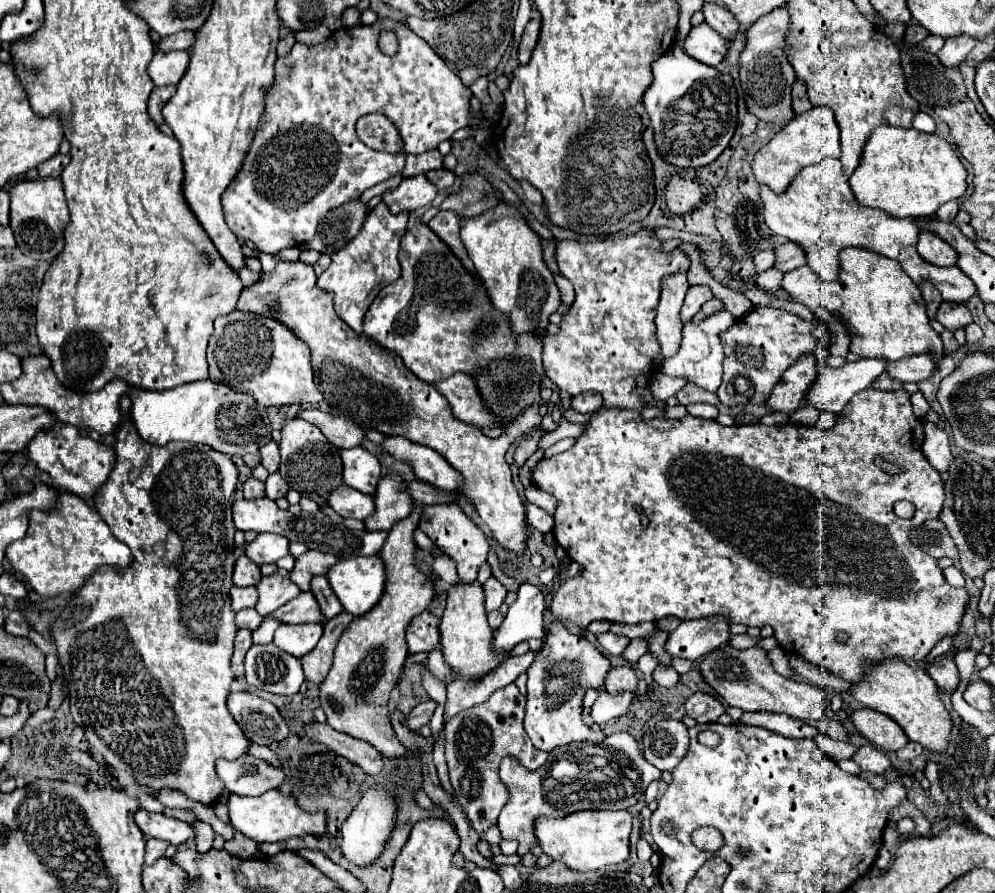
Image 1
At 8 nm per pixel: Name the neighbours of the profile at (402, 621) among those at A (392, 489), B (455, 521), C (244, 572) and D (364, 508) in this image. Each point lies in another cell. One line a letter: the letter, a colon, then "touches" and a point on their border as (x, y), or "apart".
A: touches (401, 519)
B: touches (421, 517)
C: apart
D: apart

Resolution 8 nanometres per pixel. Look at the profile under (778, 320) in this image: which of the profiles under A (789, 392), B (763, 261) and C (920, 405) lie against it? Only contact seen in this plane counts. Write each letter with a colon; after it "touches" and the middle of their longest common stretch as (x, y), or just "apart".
A: touches (785, 372)
B: apart
C: apart

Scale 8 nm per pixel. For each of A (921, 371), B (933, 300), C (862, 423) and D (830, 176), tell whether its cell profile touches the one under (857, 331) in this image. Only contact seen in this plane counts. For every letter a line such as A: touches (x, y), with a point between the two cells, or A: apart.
A: touches (917, 354)
B: touches (923, 299)
C: apart
D: touches (871, 251)

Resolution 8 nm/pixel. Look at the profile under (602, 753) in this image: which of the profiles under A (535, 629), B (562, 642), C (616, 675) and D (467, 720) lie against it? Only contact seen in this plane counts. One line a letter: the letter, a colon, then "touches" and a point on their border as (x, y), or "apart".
A: apart
B: touches (576, 740)
C: apart
D: touches (506, 785)

